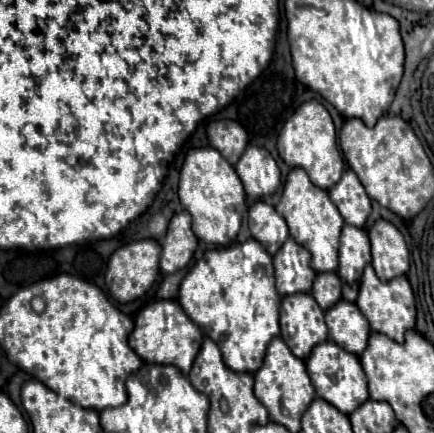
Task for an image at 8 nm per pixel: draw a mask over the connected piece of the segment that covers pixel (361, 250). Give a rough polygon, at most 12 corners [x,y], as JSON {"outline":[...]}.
{"outline":[[344,225],[338,275],[356,283],[372,261],[364,229]]}

